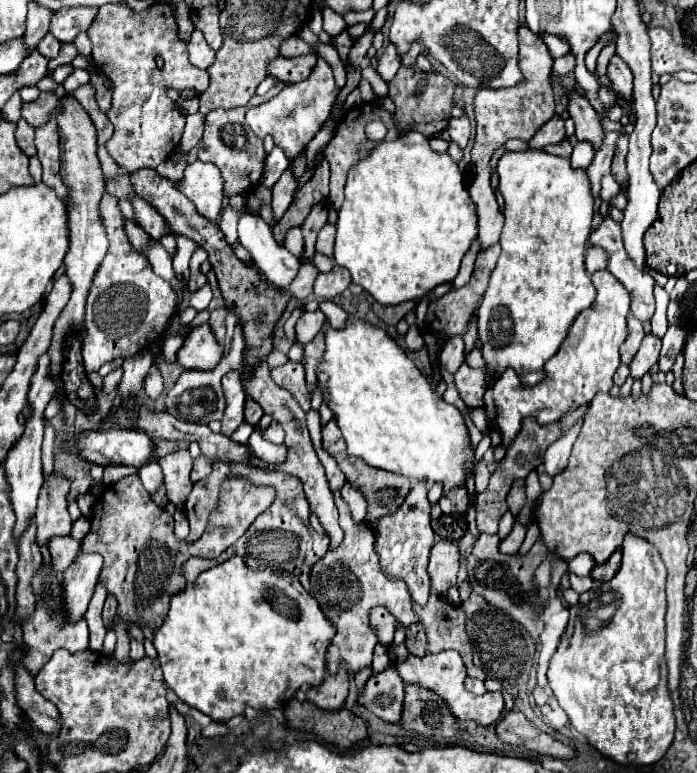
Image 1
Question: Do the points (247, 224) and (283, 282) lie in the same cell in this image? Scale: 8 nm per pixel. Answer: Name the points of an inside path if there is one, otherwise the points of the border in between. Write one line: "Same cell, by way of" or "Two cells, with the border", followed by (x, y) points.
Same cell, by way of (266, 253)

